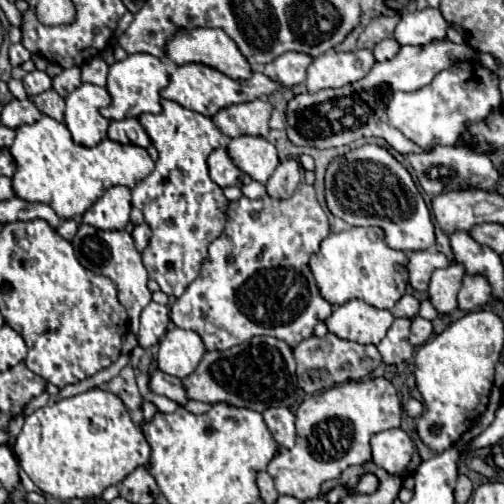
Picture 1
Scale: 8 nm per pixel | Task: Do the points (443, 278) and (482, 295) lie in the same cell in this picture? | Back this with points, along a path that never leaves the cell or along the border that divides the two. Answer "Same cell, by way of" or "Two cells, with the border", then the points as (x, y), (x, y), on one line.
Two cells, with the border (458, 308), (458, 293), (462, 288), (464, 275), (467, 272)

